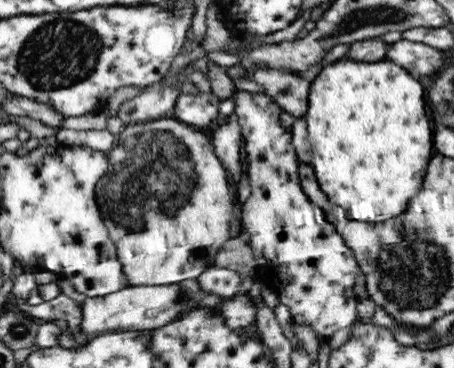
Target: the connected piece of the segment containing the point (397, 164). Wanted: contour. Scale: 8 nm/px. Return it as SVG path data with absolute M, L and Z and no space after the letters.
M335 62L331 66L327 66L323 72L319 72L312 80L308 95L309 108L305 117L309 131L307 142L311 149L310 165L313 167L321 191L325 193L329 201L344 210L347 220L379 223L396 219L397 216L408 211L410 201L421 191L425 168L433 154L433 134L431 134L431 126L429 126L429 116L425 114L427 100L423 96L426 96L426 91L423 90L421 82L417 82L405 68L401 68L393 62L371 62L371 64Z

